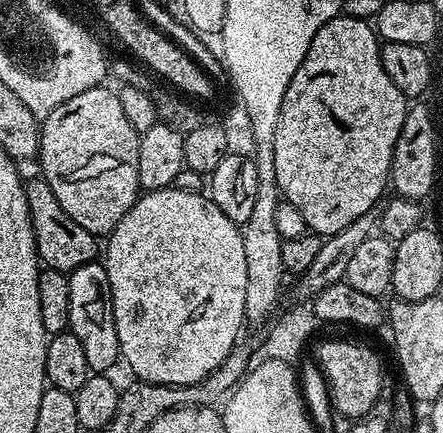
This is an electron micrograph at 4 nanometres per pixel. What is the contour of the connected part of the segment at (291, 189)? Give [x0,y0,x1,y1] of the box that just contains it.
[274,16,409,236]

